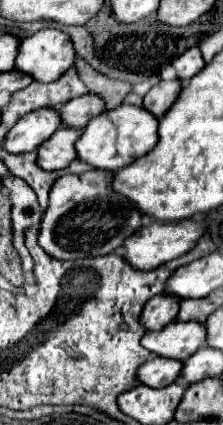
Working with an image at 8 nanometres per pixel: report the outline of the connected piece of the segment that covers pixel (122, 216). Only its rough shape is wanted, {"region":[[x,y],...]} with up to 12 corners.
{"region":[[106,171],[62,175],[38,235],[64,261],[108,255],[140,211]]}

